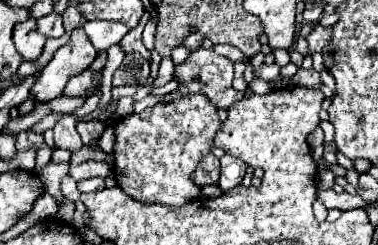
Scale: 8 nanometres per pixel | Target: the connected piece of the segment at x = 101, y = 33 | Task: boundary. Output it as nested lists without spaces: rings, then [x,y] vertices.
[[[94,19],[84,25],[84,31],[86,31],[90,43],[94,45],[94,49],[100,53],[100,51],[106,51],[110,45],[120,43],[122,37],[128,33],[128,27],[124,23]]]

